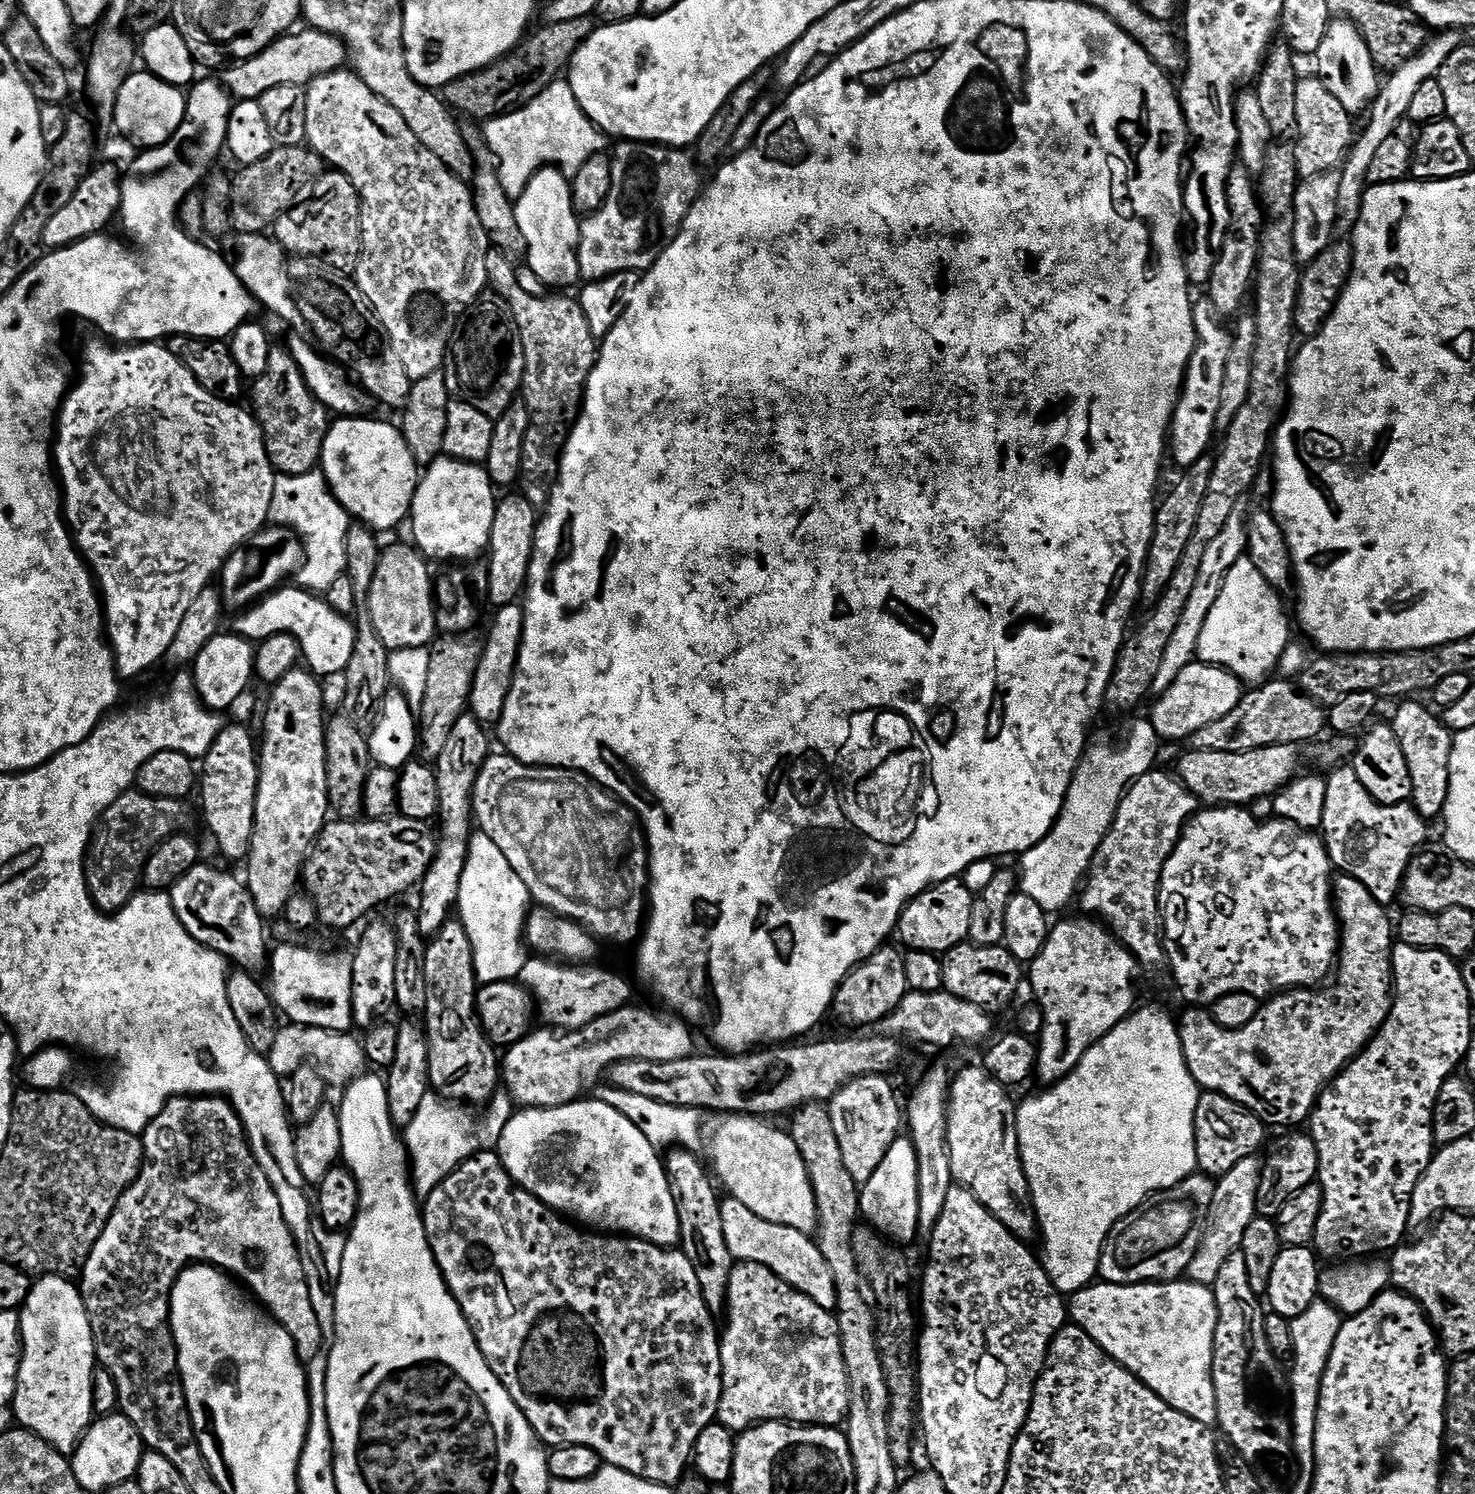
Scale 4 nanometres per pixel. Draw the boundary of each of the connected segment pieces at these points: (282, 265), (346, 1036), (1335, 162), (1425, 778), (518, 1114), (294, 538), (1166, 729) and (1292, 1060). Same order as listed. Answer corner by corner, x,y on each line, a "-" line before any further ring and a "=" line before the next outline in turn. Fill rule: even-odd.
245,232
239,239
236,244
234,267
240,283
261,309
269,308
278,319
285,320
290,327
303,329
305,322
302,310
294,295
294,280
290,275
290,264
288,268
287,262
284,261
286,253
281,244
271,235
259,232
=
288,1022
281,1027
278,1038
274,1038
274,1046
266,1053
266,1059
274,1074
281,1078
289,1078
302,1065
314,1062
329,1089
343,1090
353,1084
366,1067
363,1043
352,1035
351,1031
335,1032
318,1026
=
1315,75
1304,76
1298,82
1298,126
1296,127
1296,161
1301,177
1317,176
1323,172
1331,172
1343,165
1348,149
1354,139
1352,122
1354,116
1342,108
1342,105
1322,80
=
1408,698
1397,703
1400,705
1396,708
1396,717
1391,717
1390,723
1402,746
1402,754
1406,754
1406,767
1410,769
1410,803
1419,816
1432,822
1435,816
1436,819
1443,817
1450,794
1450,754
1454,733
1427,703
1419,704
1418,701
1416,698
=
581,1098
572,1104
558,1106
557,1108
525,1108
513,1111
512,1117
506,1122
506,1126
502,1130
498,1145
499,1158
503,1162
505,1170
510,1174
512,1181
520,1188
525,1188
530,1194
534,1194
534,1198
541,1200
548,1208
553,1208
556,1212
592,1230
603,1230
608,1234
639,1236
646,1242
657,1244
659,1248
671,1248
679,1245
680,1242
678,1206
674,1206
674,1194
670,1194
670,1182
664,1169
661,1153
656,1152
659,1152
657,1145
651,1144
646,1138
646,1134
642,1134
642,1130
638,1130
638,1126
634,1126
634,1122
630,1122
630,1118
626,1118
618,1110
614,1110
614,1106
606,1106
606,1102
595,1098
=
277,526
265,527
252,537
247,551
237,550
225,560
224,567
218,577
225,605
229,609
247,609
257,600
267,596
269,592
281,587
287,581
284,579
288,575
291,577
303,560
304,548
301,539
292,529
=
1193,662
1174,678
1174,686
1170,690
1159,693
1156,705
1152,708
1150,728
1164,740
1187,741
1202,726
1210,726
1210,722
1218,722
1218,718
1226,718
1234,706
1243,698
1245,685
1233,672
1219,668
1213,664
=
1343,874
1334,880
1334,907
1338,917
1338,967
1334,972
1336,985
1333,988
1285,990
1265,999
1254,1019
1241,1028
1218,1026
1211,1011
1200,1006
1189,1007
1189,1012
1178,1020
1182,1054
1194,1082
1204,1092
1217,1092
1238,1102
1268,1126
1300,1126
1303,1120
1305,1123
1311,1117
1312,1109
1319,1104
1325,1088
1376,1037
1392,1009
1394,920
1388,917
1389,909
1379,904
1362,882

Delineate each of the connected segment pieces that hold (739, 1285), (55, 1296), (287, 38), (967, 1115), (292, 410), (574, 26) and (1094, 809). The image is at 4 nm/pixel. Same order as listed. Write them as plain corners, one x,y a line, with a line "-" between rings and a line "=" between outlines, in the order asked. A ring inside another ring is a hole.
740,1262
730,1274
727,1316
728,1325
725,1328
723,1325
720,1337
722,1394
719,1423
739,1434
766,1420
801,1426
840,1426
847,1421
850,1390
846,1362
842,1358
840,1321
829,1309
818,1306
818,1302
778,1278
778,1274
766,1266
=
41,1275
35,1281
26,1298
20,1314
20,1378
16,1381
16,1393
12,1399
11,1411
16,1411
15,1423
38,1434
59,1452
71,1454
76,1451
80,1439
92,1425
94,1413
94,1374
98,1367
92,1327
80,1289
69,1277
=
305,27
304,32
300,31
281,36
269,48
262,50
257,56
251,56
249,60
225,67
224,78
222,77
224,88
236,100
259,100
262,94
266,94
266,90
274,90
274,86
291,84
307,86
322,74
339,72
349,63
347,43
339,36
317,32
316,29
309,27
=
982,1066
964,1068
955,1073
952,1081
952,1091
948,1098
948,1153
952,1178
957,1185
972,1191
974,1198
1002,1222
1020,1240
1032,1242
1037,1239
1038,1225
1036,1211
1032,1201
1032,1191
1026,1178
1026,1170
1022,1166
1020,1157
1020,1143
1016,1129
1017,1101
1012,1101
1013,1093
1004,1085
998,1083
=
274,346
266,358
266,370
252,384
252,405
264,435
266,454
279,475
302,475
318,468
322,446
330,427
327,406
306,386
298,362
287,347
=
592,16
573,18
570,22
545,23
536,33
525,35
519,46
501,60
496,60
477,72
466,74
442,89
442,99
453,113
472,122
487,122
525,108
531,100
538,98
571,65
572,55
590,38
598,24
=
1136,720
1121,740
1116,736
1093,739
1080,756
1080,765
1072,776
1070,790
1050,834
1046,834
1038,846
1019,857
1019,891
1034,898
1034,902
1038,902
1044,912
1055,914
1062,911
1071,900
1073,903
1077,899
1088,875
1088,867
1092,865
1098,846
1102,846
1128,787
1142,778
1142,774
1153,771
1148,736
1149,725

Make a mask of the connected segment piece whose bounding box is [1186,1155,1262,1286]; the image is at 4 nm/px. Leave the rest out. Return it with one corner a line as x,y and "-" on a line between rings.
1259,1155
1247,1156
1242,1158
1242,1162
1238,1162
1238,1166
1234,1166
1234,1170
1216,1180
1212,1212
1208,1215
1208,1227
1204,1229
1204,1241
1198,1246
1198,1254
1194,1254
1194,1262
1190,1262
1186,1273
1187,1279
1192,1283
1209,1286
1215,1284
1226,1258
1240,1250
1242,1234
1246,1234
1250,1222
1258,1215
1256,1203
1261,1167

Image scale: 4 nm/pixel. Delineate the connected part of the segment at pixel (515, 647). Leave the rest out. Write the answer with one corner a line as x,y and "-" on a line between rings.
519,603
496,608
496,617
488,628
488,640
483,641
482,658
474,674
468,706
471,715
477,716
485,726
499,725
502,710
506,710
506,694
510,694
512,679
516,673
516,663
520,653
520,643
524,633
524,609

